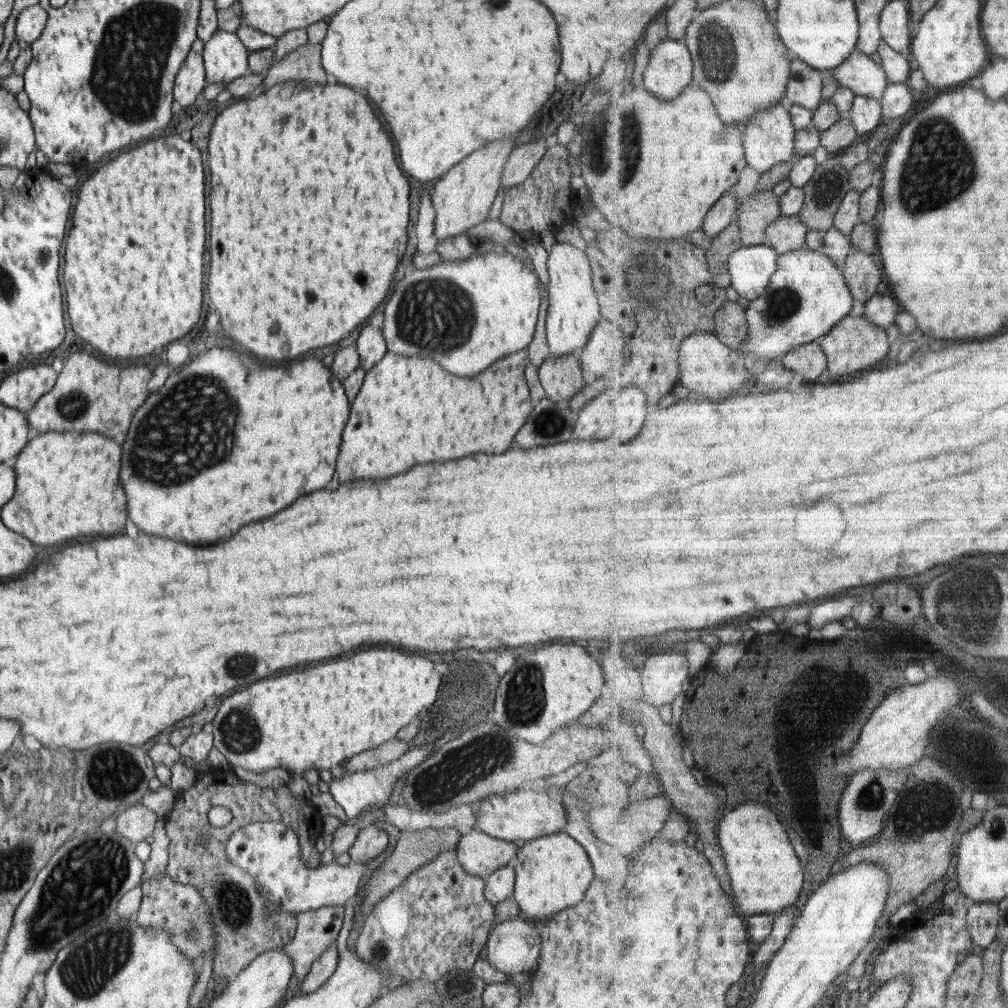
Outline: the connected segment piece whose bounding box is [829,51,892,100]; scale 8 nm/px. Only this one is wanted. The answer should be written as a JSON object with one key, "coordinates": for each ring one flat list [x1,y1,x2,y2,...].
{"coordinates":[[857,51,843,66,829,71,841,85,855,90,858,95,880,100,892,84,884,64,878,64,864,52]]}

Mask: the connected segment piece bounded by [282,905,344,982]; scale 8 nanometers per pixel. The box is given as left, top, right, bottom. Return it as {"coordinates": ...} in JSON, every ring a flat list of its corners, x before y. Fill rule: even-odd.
{"coordinates":[[326,905,313,911,304,911,297,915,298,925,294,938,282,948,292,957,294,963,294,974,299,982,310,972,311,964,316,962,319,956,331,945,335,944,342,923,344,922,343,905]]}

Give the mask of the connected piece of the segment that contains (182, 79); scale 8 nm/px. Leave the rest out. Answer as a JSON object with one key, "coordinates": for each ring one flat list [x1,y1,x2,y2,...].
{"coordinates":[[200,39,194,42,175,78,173,101,182,105,183,108,192,107,198,94,202,93,208,85,202,56,204,44]]}

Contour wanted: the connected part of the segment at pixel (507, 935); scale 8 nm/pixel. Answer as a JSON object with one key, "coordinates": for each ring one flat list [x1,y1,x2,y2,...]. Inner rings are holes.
{"coordinates":[[526,918,495,924,487,940,489,964,506,974,532,971,541,951,536,922]]}

